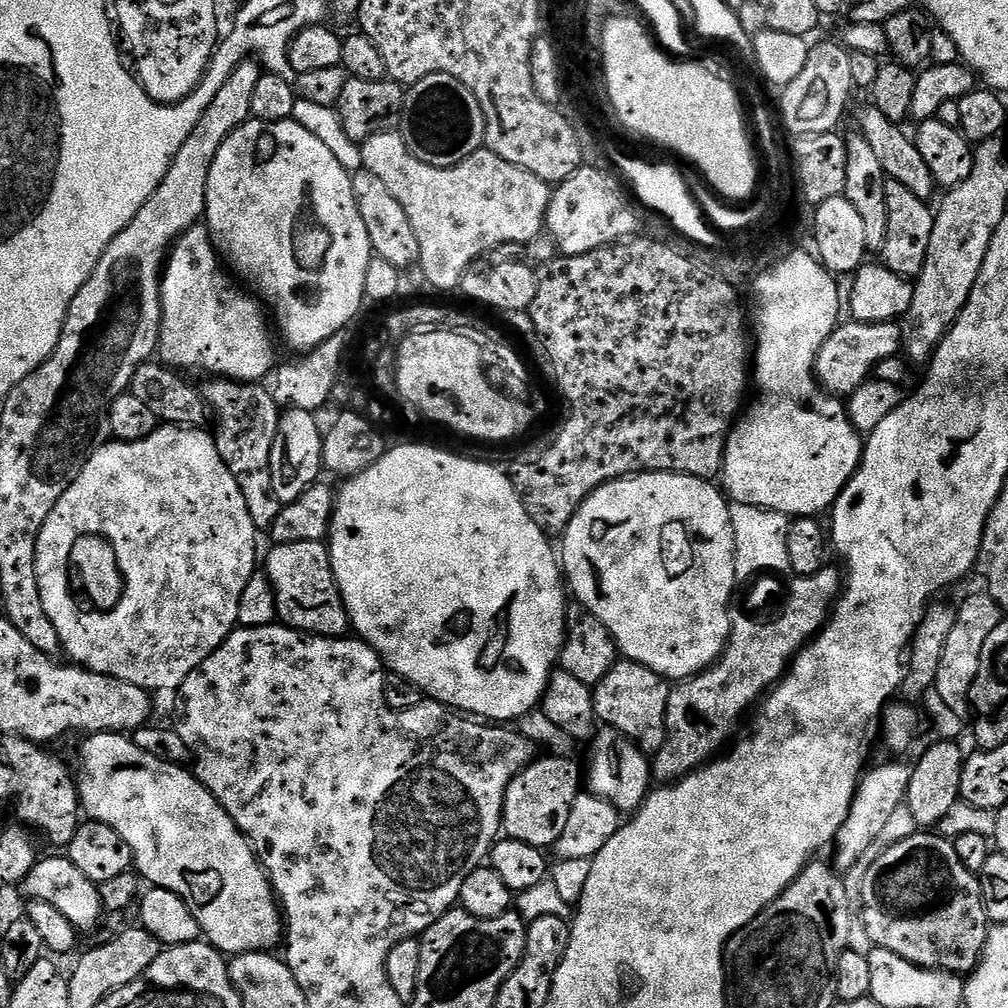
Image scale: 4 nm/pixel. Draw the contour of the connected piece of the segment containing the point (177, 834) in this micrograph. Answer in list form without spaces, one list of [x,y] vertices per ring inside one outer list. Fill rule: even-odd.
[[[98,732],[89,735],[85,740],[88,741],[80,748],[80,772],[78,768],[80,807],[83,815],[88,820],[97,820],[106,826],[110,826],[110,830],[118,830],[118,834],[130,846],[135,871],[151,887],[170,890],[174,894],[178,894],[178,898],[182,898],[186,902],[190,914],[194,914],[203,939],[211,944],[213,948],[217,948],[225,954],[267,952],[275,949],[275,944],[277,947],[281,943],[284,934],[282,913],[276,899],[276,893],[272,890],[272,884],[268,881],[268,873],[261,866],[256,850],[252,847],[251,840],[248,840],[240,833],[240,828],[234,822],[234,818],[230,818],[230,814],[226,814],[226,810],[218,802],[218,798],[214,798],[214,794],[210,794],[210,790],[206,790],[206,786],[202,786],[202,782],[196,779],[195,775],[187,767],[171,764],[170,762],[162,762],[158,758],[150,758],[150,754],[138,750],[138,746],[134,746],[134,742],[127,735],[119,732]]]

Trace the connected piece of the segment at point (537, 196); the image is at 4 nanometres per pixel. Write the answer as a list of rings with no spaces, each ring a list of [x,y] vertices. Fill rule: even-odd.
[[[399,131],[374,134],[369,140],[360,144],[360,153],[364,163],[363,171],[375,174],[390,189],[390,194],[406,210],[406,218],[410,218],[410,226],[418,237],[420,258],[418,268],[436,288],[448,292],[459,289],[460,279],[464,273],[477,263],[476,260],[487,248],[496,248],[499,244],[528,244],[545,227],[544,219],[550,206],[553,189],[538,174],[530,174],[530,170],[522,170],[502,158],[498,154],[481,150],[470,154],[462,162],[452,168],[430,166],[414,154],[400,137]]]

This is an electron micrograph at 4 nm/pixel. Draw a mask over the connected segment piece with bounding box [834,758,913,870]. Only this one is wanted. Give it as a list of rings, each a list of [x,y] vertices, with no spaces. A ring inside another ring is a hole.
[[[900,758],[893,760],[896,760],[893,764],[880,764],[877,768],[869,767],[860,777],[860,785],[850,802],[850,812],[846,814],[846,820],[842,822],[834,841],[834,849],[836,848],[834,864],[837,869],[854,867],[875,846],[876,839],[887,830],[892,815],[899,808],[901,811],[902,805],[907,801],[913,765],[903,764],[900,761],[903,759]]]

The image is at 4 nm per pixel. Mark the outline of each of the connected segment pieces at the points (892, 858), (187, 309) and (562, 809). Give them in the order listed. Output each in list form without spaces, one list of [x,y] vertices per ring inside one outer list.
[[[920,834],[924,836],[908,836],[905,840],[900,840],[897,844],[892,844],[868,869],[864,872],[864,881],[860,884],[860,900],[864,903],[864,928],[868,931],[871,942],[877,948],[885,948],[902,958],[906,962],[917,964],[919,968],[934,968],[941,972],[954,972],[957,974],[971,974],[976,968],[977,962],[984,949],[984,943],[988,937],[990,921],[988,912],[984,909],[984,895],[980,889],[980,881],[977,873],[972,872],[960,861],[960,856],[956,853],[957,845],[953,841],[945,840],[939,834]]]
[[[203,223],[196,224],[176,239],[164,265],[164,275],[160,277],[159,359],[167,367],[184,374],[208,372],[204,374],[212,378],[241,382],[263,381],[263,376],[267,377],[274,368],[272,336],[268,333],[263,311],[265,309],[226,271],[207,227]]]
[[[544,754],[513,778],[504,795],[502,832],[507,839],[545,850],[556,845],[558,838],[562,838],[562,830],[566,830],[566,822],[570,822],[570,810],[576,797],[582,791],[582,768],[575,762],[572,758]]]

